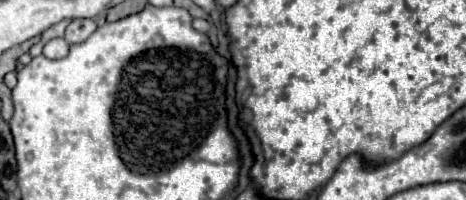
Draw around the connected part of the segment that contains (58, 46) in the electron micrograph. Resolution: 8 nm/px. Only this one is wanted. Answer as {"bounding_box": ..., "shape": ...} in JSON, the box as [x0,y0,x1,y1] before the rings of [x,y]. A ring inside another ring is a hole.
{"bounding_box":[43,38,69,58],"shape":[[[53,38],[43,48],[43,54],[47,58],[63,58],[67,52],[69,52],[69,44],[63,38]]]}

